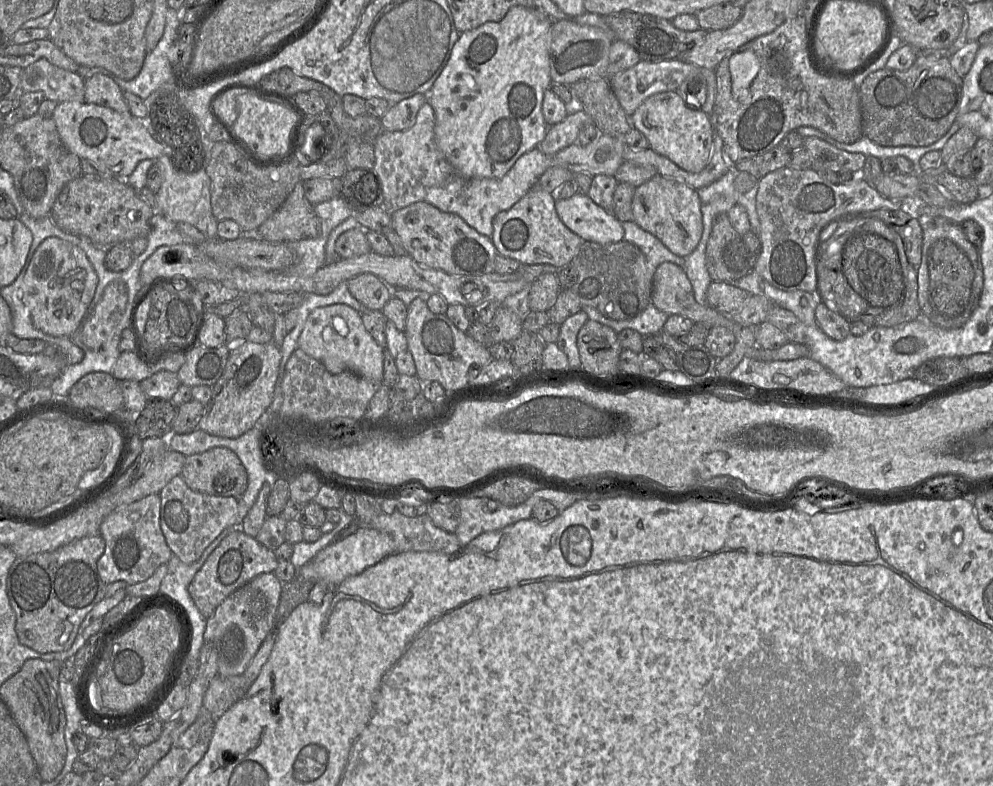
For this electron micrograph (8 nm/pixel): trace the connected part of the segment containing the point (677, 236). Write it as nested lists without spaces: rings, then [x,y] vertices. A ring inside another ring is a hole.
[[[656,174],[635,187],[632,210],[641,228],[656,236],[674,254],[686,257],[697,247],[703,232],[702,201],[696,189]]]

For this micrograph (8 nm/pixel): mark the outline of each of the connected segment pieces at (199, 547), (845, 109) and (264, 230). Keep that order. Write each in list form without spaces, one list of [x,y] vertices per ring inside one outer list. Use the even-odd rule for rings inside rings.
[[[180,475],[175,476],[159,495],[161,498],[161,530],[173,555],[185,564],[197,561],[204,550],[225,529],[239,528],[236,527],[238,499],[235,497],[209,495],[194,491],[188,487]]]
[[[802,14],[793,16],[773,32],[727,54],[714,69],[717,82],[714,101],[717,131],[723,141],[726,157],[732,164],[780,145],[789,132],[802,126],[813,127],[846,144],[852,144],[863,136],[858,88],[854,81],[825,77],[812,69],[806,54],[806,22]]]
[[[299,181],[282,206],[257,229],[260,238],[273,243],[292,243],[320,234],[319,218],[305,197]]]

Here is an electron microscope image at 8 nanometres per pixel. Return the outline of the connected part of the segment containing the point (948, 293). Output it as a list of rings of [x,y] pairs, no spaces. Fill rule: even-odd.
[[[937,240],[930,247],[928,258],[927,255],[922,254],[918,271],[917,300],[921,317],[945,329],[963,327],[971,316],[967,304],[970,300],[974,277],[973,265],[962,250],[950,240]],[[943,317],[956,318],[944,319]]]

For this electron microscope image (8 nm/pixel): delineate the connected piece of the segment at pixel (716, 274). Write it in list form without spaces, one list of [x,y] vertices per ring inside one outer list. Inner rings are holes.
[[[720,213],[712,221],[706,247],[706,267],[712,281],[735,282],[754,270],[761,252],[759,237],[752,230],[740,233],[731,225],[728,214]]]

